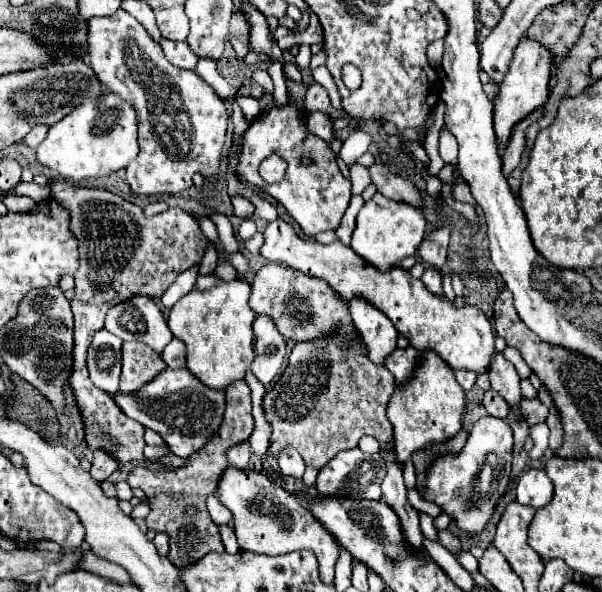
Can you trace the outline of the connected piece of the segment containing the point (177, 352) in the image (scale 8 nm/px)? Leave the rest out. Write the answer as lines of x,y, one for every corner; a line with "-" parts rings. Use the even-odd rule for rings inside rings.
172,340
164,352
162,352
162,360
170,366
170,368
184,368
186,366
186,346
180,340

